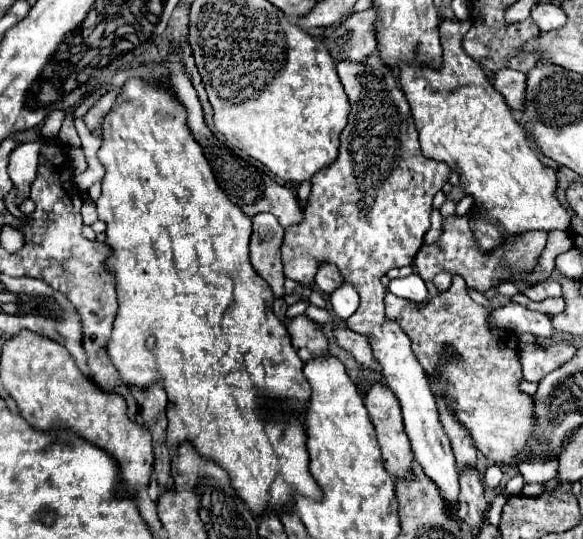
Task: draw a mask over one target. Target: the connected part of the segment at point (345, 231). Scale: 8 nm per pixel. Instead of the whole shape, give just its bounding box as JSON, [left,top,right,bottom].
[280,54,458,516]

